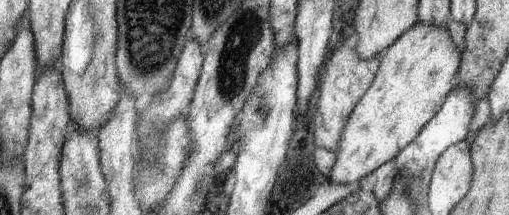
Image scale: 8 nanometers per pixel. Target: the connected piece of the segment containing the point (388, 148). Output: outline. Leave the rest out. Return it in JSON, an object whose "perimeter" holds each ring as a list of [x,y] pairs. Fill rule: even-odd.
{"perimeter":[[[414,23],[405,30],[379,56],[374,78],[366,92],[360,97],[343,126],[335,161],[327,176],[334,184],[348,184],[357,181],[378,168],[380,164],[392,160],[424,128],[424,125],[442,106],[446,95],[452,90],[450,80],[456,74],[459,65],[459,52],[444,26]]]}

